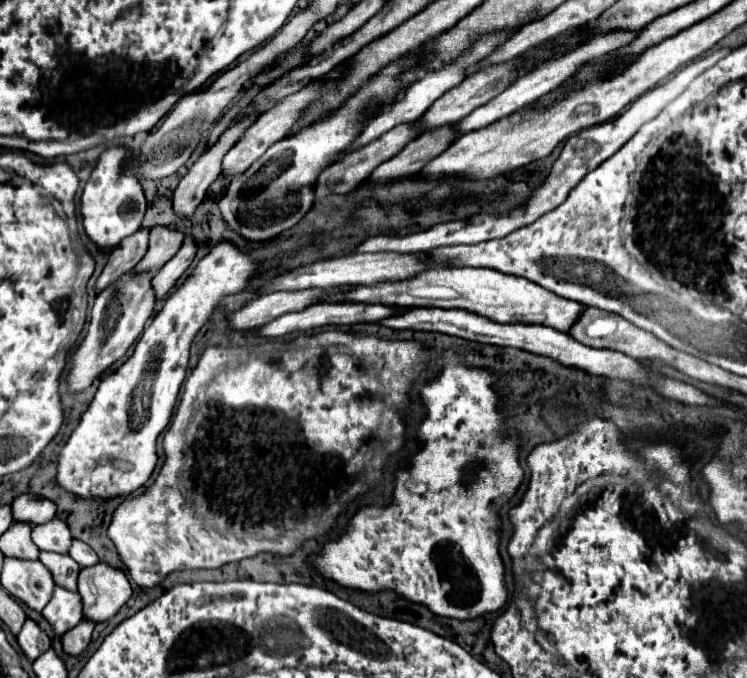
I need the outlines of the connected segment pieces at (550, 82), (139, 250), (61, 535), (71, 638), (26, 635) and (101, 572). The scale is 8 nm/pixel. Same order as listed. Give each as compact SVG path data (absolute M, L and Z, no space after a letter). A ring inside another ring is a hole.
M619 31L619 33L597 35L597 37L593 37L591 41L587 41L585 45L569 51L567 55L543 63L539 69L535 69L535 71L519 77L519 79L517 79L511 87L507 87L501 95L497 95L497 97L491 99L489 103L477 107L473 113L469 113L469 115L463 117L461 121L457 121L457 123L453 125L453 129L455 129L455 139L459 139L461 135L467 135L467 133L471 133L471 131L483 129L483 127L487 127L487 125L491 125L491 123L495 123L495 121L499 121L499 119L503 119L503 117L519 111L521 107L525 107L525 105L529 105L529 103L535 103L535 101L541 99L543 95L547 95L547 93L551 93L553 89L557 89L565 79L571 77L571 73L575 73L575 71L577 71L581 65L585 65L589 59L595 59L595 57L599 57L599 55L605 55L607 51L613 51L615 47L623 47L623 45L631 43L631 39L635 39L635 35L637 35L637 31L629 31L629 33Z
M139 229L137 235L131 235L131 239L127 239L127 243L123 243L123 247L117 247L109 255L109 261L107 261L103 273L99 275L97 283L95 283L95 293L97 295L101 291L109 289L127 271L131 271L135 267L135 263L139 263L139 259L143 259L143 255L147 253L147 239L149 239L149 231Z
M51 519L51 523L33 527L31 539L39 547L39 551L67 553L71 547L71 535L67 531L67 525L59 523L59 519Z
M81 621L77 627L73 627L71 631L67 631L67 635L61 637L63 641L63 651L67 655L79 655L87 649L87 645L91 643L91 633L93 633L93 623Z
M31 619L25 621L25 625L23 625L23 629L21 629L17 641L19 641L19 647L23 649L23 653L25 653L25 657L27 657L29 661L35 661L41 653L45 653L45 651L51 647L49 637L47 637L47 635L41 631L41 627L39 627L35 621L31 621Z
M97 563L79 573L79 595L83 603L83 619L101 623L111 619L131 597L131 585L123 571Z

